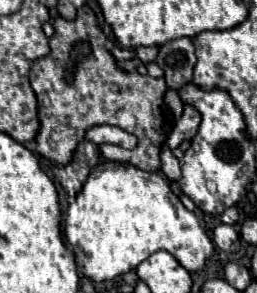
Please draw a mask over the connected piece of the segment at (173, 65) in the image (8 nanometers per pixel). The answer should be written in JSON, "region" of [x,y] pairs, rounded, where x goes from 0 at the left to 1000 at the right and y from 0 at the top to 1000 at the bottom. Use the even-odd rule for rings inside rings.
{"region":[[[685,130],[623,157],[607,218],[638,239],[638,266],[654,287],[646,314],[646,355],[677,382],[677,396],[708,396],[716,355],[693,328],[693,307],[724,294],[747,273],[747,239],[763,218],[763,184],[755,184],[755,150],[739,130]]]}

